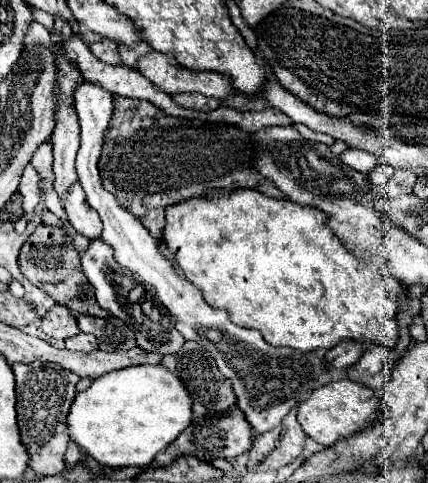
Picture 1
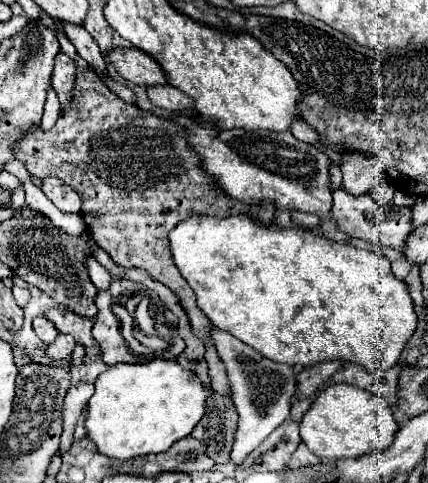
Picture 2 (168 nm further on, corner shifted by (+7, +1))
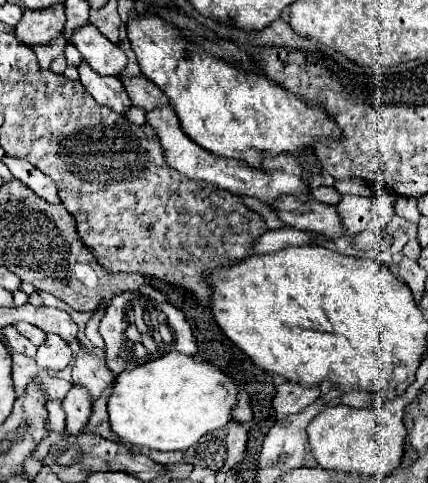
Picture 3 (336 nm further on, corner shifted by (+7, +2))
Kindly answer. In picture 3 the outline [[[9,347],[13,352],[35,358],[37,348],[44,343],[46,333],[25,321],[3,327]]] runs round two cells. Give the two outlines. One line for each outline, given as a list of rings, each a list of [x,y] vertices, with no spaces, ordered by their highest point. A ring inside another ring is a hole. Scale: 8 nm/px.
[[[19,321],[19,323],[14,323],[13,327],[15,327],[16,332],[20,333],[21,336],[27,337],[35,347],[40,347],[42,343],[44,343],[46,333],[36,327],[36,325],[32,325],[31,323],[27,323],[25,321]]]
[[[6,325],[6,327],[3,327],[3,333],[13,352],[35,358],[37,347],[35,347],[27,337],[21,336],[20,333],[16,332],[13,325]]]

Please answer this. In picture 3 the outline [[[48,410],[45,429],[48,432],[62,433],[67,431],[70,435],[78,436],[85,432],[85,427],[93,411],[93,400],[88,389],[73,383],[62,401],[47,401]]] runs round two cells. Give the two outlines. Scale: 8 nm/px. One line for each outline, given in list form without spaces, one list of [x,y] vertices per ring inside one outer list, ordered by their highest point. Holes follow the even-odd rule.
[[[73,383],[62,399],[62,410],[66,416],[65,431],[73,436],[81,435],[85,432],[85,427],[93,411],[93,400],[88,389]]]
[[[59,400],[47,401],[45,407],[48,410],[45,429],[54,433],[64,432],[66,416],[62,410],[62,402]]]

